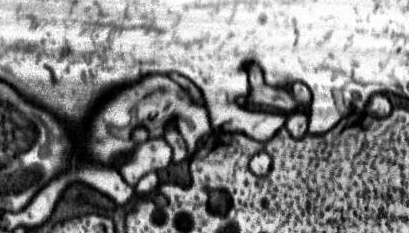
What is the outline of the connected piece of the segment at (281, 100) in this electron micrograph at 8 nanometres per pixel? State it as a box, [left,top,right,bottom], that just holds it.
[248,66,310,112]

